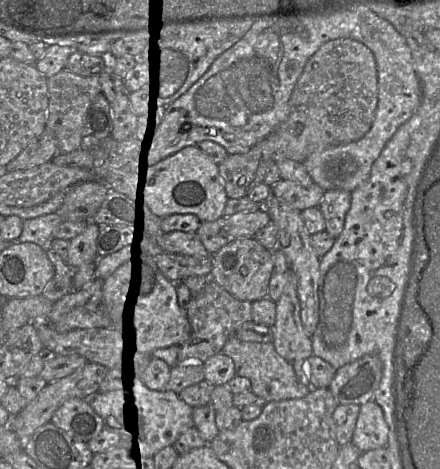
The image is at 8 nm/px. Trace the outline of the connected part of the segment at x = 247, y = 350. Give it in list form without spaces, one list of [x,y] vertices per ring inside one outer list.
[[[233,335],[227,340],[221,353],[233,360],[236,375],[248,378],[252,386],[251,391],[265,403],[302,398],[312,389],[311,386],[299,382],[292,363],[277,353],[272,342],[244,342]]]

